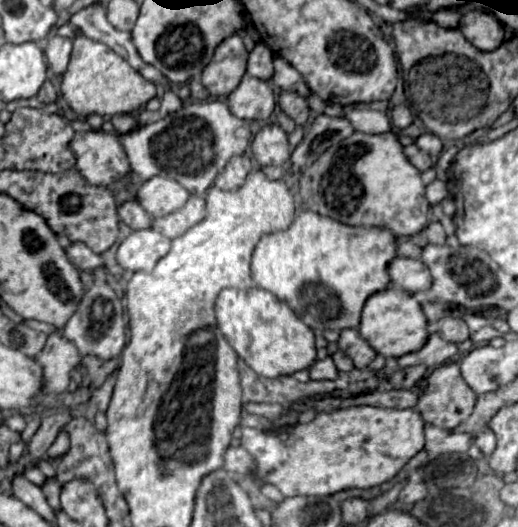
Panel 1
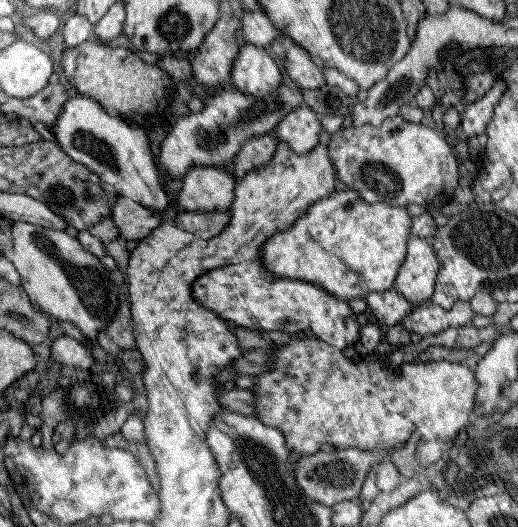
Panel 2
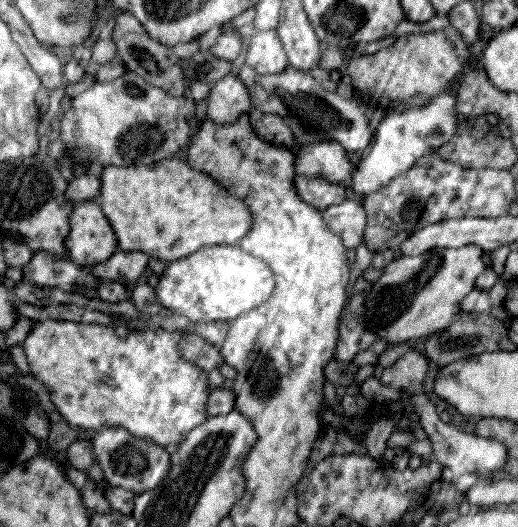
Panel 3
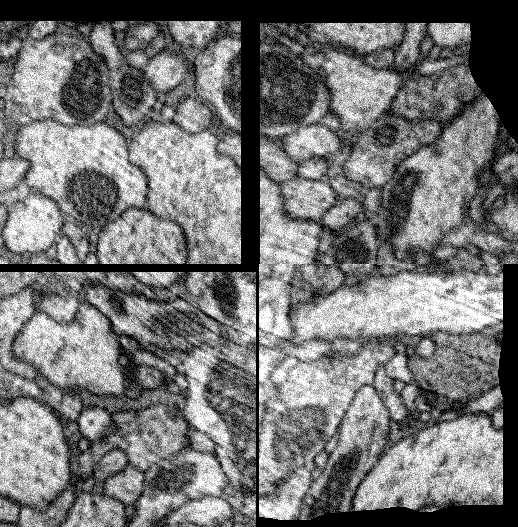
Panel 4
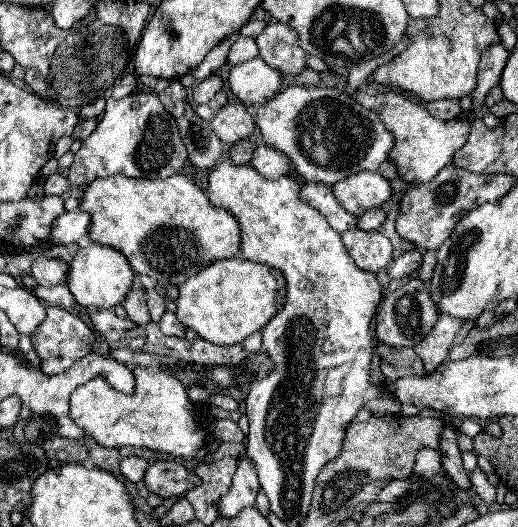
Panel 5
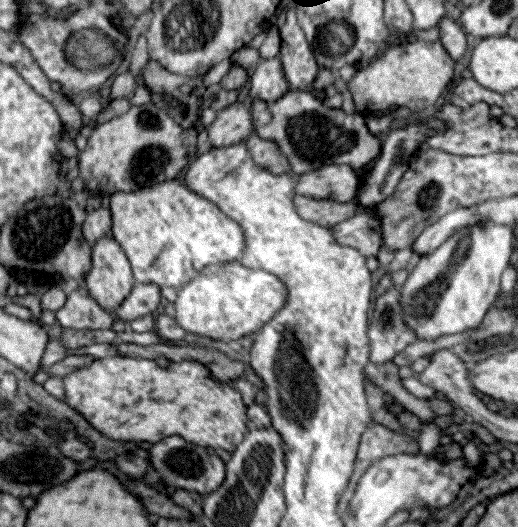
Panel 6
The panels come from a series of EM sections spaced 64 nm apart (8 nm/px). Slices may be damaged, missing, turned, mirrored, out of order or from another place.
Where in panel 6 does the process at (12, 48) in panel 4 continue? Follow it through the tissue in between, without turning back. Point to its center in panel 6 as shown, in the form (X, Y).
(91, 107)

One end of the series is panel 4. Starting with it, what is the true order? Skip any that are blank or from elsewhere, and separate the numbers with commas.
4, 5, 1, 6, 3, 2

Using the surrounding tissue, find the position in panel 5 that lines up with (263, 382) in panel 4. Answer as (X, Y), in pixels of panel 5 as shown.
(323, 435)

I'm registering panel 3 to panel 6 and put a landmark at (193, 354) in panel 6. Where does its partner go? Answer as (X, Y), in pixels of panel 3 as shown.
(160, 333)

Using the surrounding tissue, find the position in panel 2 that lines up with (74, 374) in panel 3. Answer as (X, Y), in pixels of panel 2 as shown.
(427, 419)

